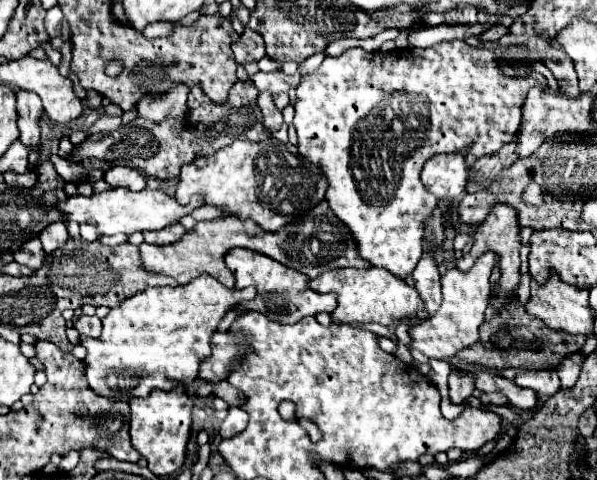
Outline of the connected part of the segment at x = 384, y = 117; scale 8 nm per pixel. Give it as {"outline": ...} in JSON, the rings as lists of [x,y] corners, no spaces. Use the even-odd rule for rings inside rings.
{"outline":[[[464,40],[442,42],[432,48],[404,48],[404,50],[394,50],[388,54],[366,52],[364,48],[348,48],[336,58],[326,56],[324,62],[318,66],[318,70],[308,74],[306,78],[302,78],[296,88],[294,128],[298,132],[298,154],[322,170],[322,174],[328,182],[326,200],[328,200],[332,212],[338,216],[338,220],[344,222],[346,228],[350,230],[350,234],[354,236],[360,258],[370,262],[370,266],[384,268],[404,280],[406,276],[410,276],[414,272],[414,266],[422,254],[422,236],[424,236],[426,222],[438,204],[438,200],[430,192],[426,192],[420,182],[420,170],[422,170],[424,162],[440,152],[460,152],[462,148],[468,148],[466,160],[468,160],[468,164],[474,164],[478,158],[490,156],[490,154],[498,152],[504,144],[510,144],[516,134],[516,128],[518,128],[518,106],[522,106],[522,98],[526,98],[526,92],[536,84],[544,86],[546,84],[544,76],[530,74],[526,78],[516,78],[516,80],[504,78],[502,74],[498,74],[498,56],[494,54],[494,50],[474,48]]]}

